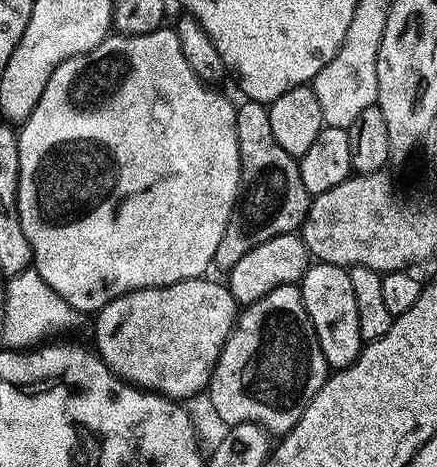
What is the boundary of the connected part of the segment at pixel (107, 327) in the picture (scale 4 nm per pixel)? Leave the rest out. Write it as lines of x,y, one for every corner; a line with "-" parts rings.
209,277
178,281
169,287
147,287
110,301
95,312
96,343
94,350
104,364
121,378
138,387
155,389
170,399
188,401
191,395
205,390
212,380
212,371
229,333
236,325
238,304
223,282
215,283

